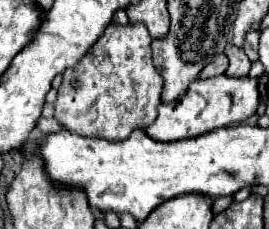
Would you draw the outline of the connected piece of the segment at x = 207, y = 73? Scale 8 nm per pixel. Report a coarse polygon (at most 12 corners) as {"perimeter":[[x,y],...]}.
{"perimeter":[[224,53],[216,55],[204,69],[202,79],[222,75],[228,67]]}

